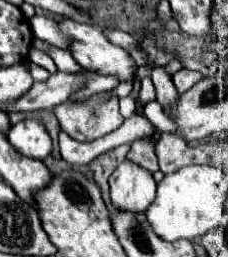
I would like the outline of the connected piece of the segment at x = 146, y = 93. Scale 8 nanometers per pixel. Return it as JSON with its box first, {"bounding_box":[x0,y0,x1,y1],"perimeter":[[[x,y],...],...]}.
{"bounding_box":[139,75,155,105],"perimeter":[[[147,75],[147,77],[143,77],[141,91],[139,91],[139,99],[141,99],[141,103],[143,103],[143,105],[145,105],[147,101],[155,99],[155,87],[153,87],[153,81],[151,81],[151,77],[149,77],[149,75]]]}

